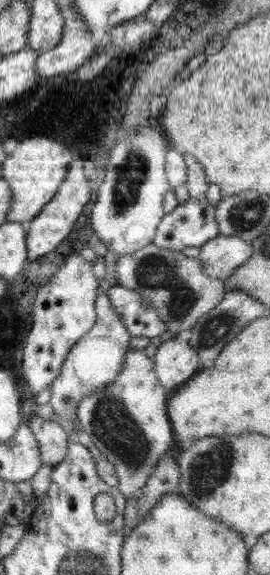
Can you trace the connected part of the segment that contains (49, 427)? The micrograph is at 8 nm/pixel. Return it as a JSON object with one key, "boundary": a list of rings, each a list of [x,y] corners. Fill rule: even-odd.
{"boundary":[[[37,415],[27,423],[40,446],[42,463],[53,467],[62,462],[71,439],[68,432],[54,418],[48,420]]]}

